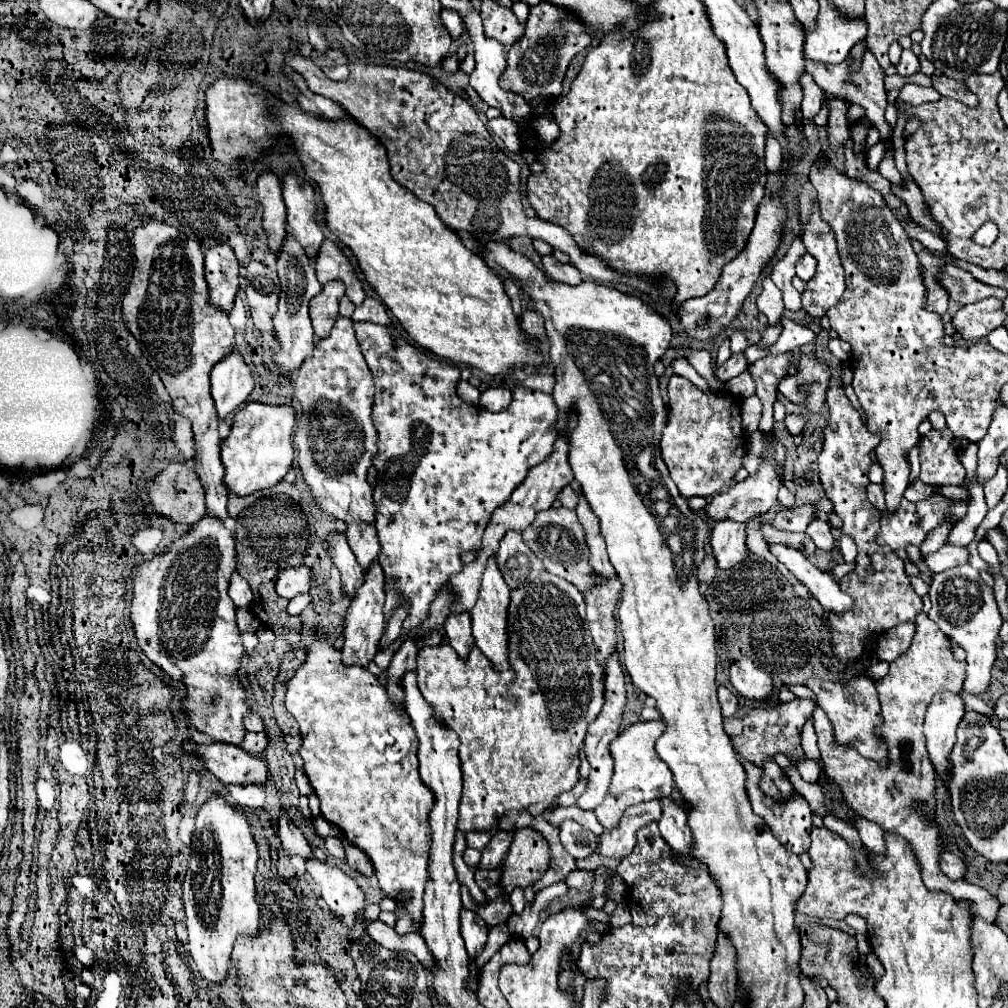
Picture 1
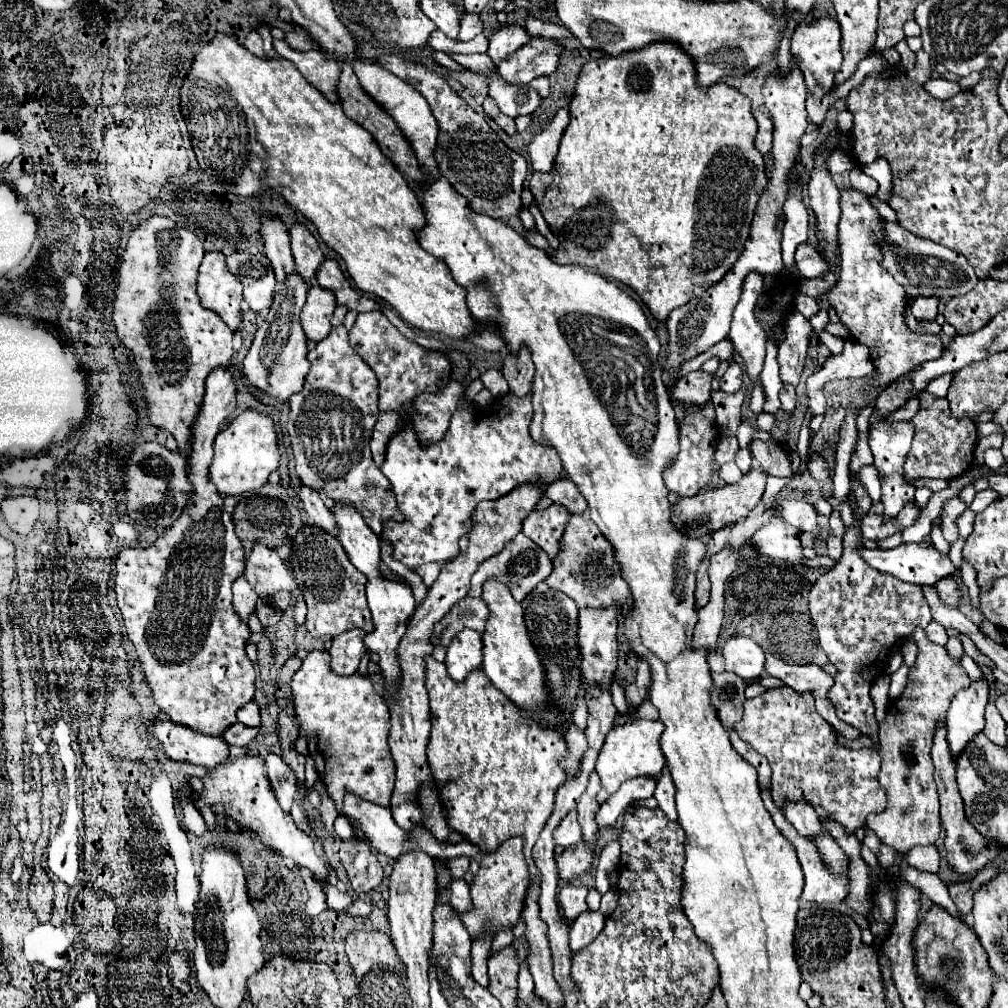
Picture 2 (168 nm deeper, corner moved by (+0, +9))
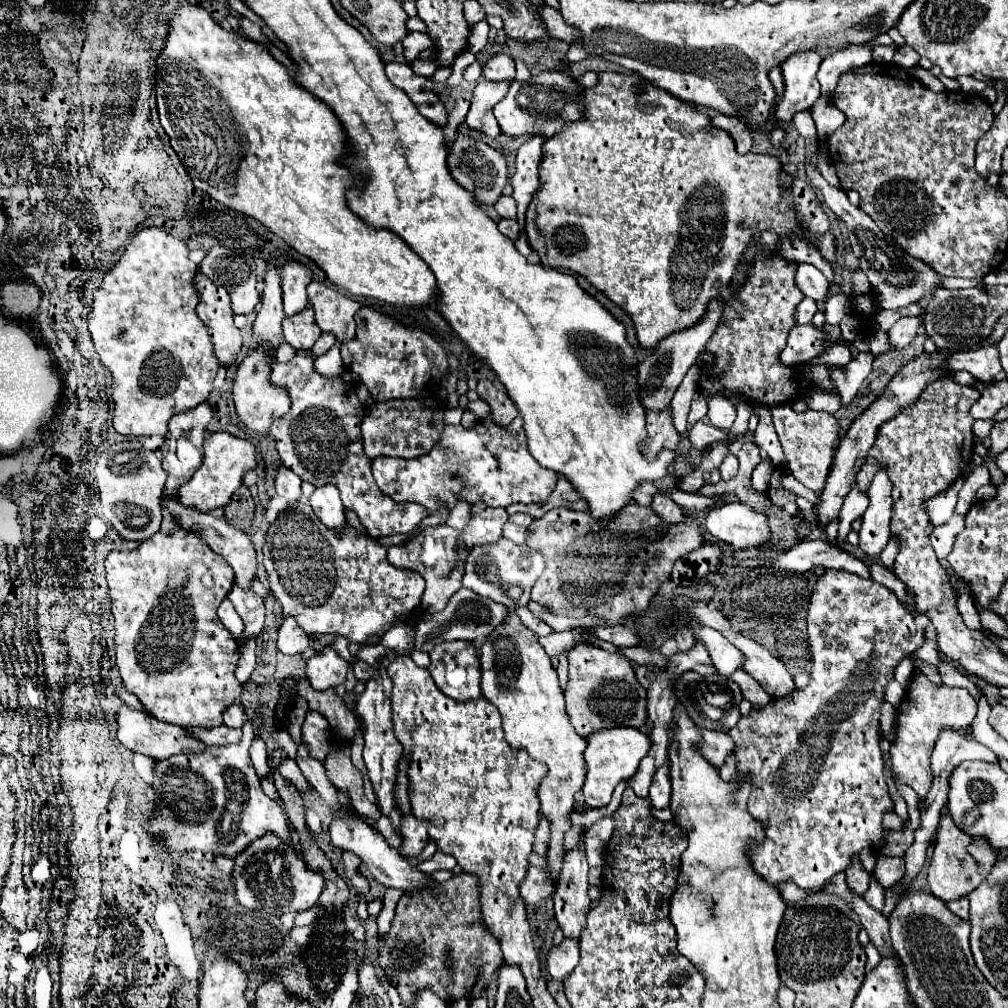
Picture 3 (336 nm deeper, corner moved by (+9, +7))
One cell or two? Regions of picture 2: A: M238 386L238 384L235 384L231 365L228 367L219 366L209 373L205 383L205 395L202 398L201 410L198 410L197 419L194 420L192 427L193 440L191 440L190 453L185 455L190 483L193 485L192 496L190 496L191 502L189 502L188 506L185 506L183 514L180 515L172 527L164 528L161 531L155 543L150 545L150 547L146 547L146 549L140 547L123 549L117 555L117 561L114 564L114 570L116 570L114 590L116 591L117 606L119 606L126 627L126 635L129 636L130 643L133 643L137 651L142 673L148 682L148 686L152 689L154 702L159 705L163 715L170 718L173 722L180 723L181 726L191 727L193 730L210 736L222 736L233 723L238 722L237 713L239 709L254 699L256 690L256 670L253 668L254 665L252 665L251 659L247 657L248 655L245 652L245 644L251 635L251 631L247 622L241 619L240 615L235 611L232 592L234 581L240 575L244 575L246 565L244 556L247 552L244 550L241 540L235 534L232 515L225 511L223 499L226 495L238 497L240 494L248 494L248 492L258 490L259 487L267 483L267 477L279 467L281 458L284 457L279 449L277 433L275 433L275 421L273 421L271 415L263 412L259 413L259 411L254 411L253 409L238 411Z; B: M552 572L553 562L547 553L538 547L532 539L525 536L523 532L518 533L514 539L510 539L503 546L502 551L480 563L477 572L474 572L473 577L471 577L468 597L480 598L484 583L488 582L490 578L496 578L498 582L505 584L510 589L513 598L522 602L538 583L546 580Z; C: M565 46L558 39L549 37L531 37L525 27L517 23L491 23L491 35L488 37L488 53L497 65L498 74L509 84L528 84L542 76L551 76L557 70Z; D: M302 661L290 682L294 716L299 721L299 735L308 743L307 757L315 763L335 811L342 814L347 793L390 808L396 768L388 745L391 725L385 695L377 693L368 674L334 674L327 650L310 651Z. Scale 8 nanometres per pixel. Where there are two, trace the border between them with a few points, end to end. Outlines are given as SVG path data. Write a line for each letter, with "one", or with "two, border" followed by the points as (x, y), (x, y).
A: two, border (237, 410), (214, 437), (212, 445), (213, 456), (208, 467), (209, 480), (223, 496)
B: one
C: two, border (531, 37), (524, 45), (496, 64)
D: one

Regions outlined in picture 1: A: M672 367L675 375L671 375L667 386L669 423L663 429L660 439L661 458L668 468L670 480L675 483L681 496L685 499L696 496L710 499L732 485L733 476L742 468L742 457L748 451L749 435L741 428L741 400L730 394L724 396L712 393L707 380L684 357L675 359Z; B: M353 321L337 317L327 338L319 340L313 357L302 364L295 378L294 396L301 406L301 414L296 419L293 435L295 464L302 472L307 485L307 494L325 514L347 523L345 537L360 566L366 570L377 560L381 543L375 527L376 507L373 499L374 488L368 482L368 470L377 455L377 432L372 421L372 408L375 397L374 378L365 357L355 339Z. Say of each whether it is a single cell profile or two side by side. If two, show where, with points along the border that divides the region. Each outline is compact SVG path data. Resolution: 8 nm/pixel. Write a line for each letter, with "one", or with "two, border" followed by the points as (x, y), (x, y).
A: two, border (675, 374), (686, 377), (704, 392), (712, 393)
B: one

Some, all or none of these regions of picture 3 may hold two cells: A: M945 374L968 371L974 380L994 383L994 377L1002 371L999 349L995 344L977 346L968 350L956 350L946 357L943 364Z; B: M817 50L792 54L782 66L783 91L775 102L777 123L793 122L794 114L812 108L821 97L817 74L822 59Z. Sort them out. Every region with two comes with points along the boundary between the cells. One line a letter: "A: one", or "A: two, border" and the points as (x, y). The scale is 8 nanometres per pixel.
A: one
B: one

